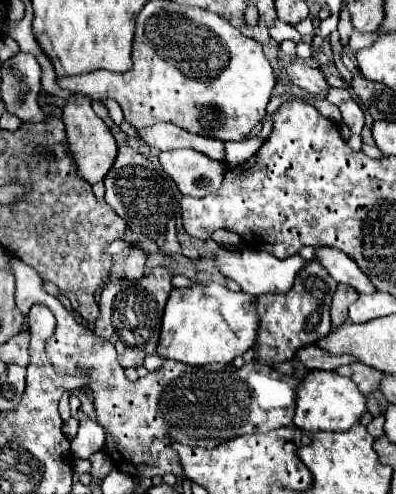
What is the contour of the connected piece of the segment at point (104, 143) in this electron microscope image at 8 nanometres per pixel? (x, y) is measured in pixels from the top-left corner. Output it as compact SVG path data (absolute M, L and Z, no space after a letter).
M78 94L72 96L62 110L62 120L66 124L66 138L68 138L68 146L70 146L70 152L74 156L74 164L76 164L78 174L88 184L96 184L96 182L104 180L104 176L108 174L108 170L114 164L118 148L116 148L114 136L110 134L104 120L94 114L90 100L86 96L78 96Z

